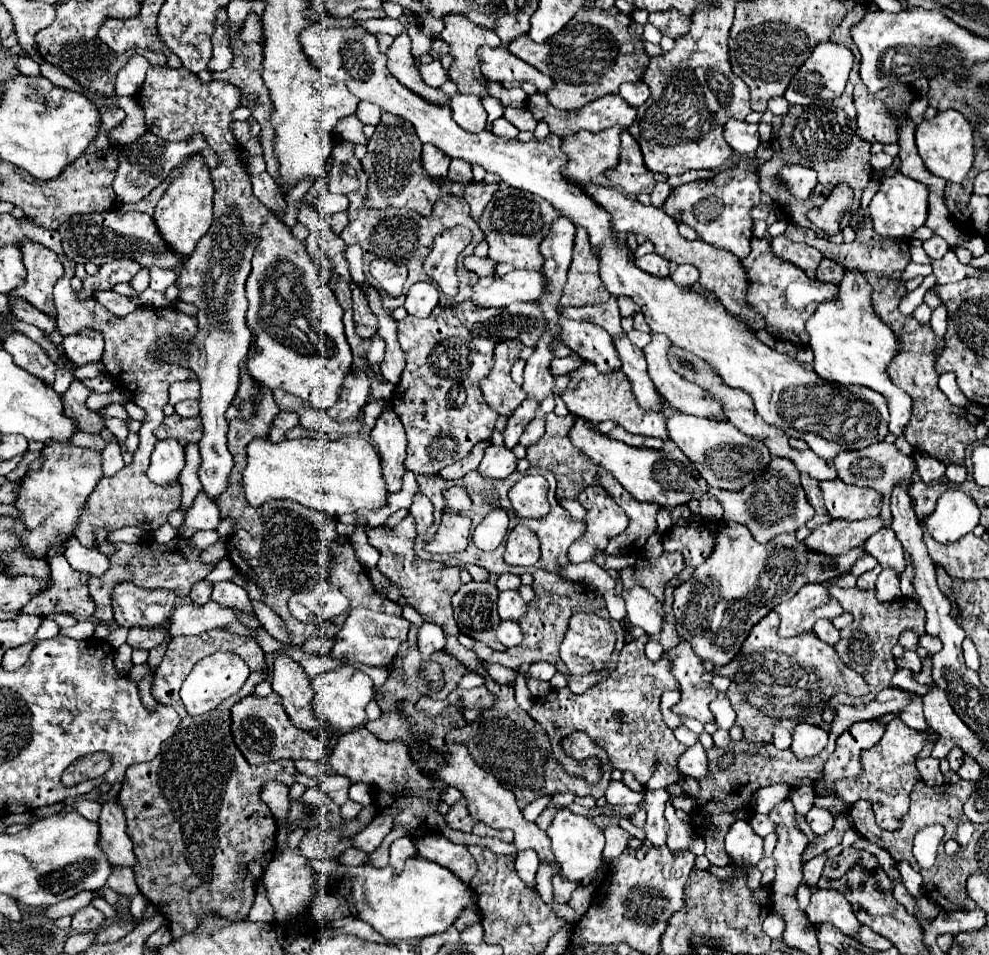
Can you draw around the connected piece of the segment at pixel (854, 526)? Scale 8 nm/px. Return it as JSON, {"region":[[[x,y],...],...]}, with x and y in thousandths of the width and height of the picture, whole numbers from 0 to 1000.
{"region":[[[879,541],[871,546],[838,546],[826,552],[814,564],[814,571],[822,577],[830,577],[836,581],[848,581],[862,573],[873,571],[877,562],[881,562],[893,552],[901,552],[901,543],[893,546],[891,541]]]}

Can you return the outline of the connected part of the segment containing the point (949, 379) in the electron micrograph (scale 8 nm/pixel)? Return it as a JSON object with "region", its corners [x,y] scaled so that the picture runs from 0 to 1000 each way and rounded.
{"region":[[[956,391],[949,395],[949,407],[960,416],[960,420],[968,426],[976,426],[979,423],[979,418],[972,412],[972,407],[966,401],[966,393],[964,391]]]}

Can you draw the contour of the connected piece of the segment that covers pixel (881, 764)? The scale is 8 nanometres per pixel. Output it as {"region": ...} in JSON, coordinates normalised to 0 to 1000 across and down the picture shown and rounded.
{"region":[[[901,753],[897,757],[895,770],[891,776],[881,782],[875,791],[871,791],[873,809],[869,814],[850,816],[844,820],[844,828],[854,841],[865,841],[869,837],[877,837],[883,843],[887,862],[891,868],[903,870],[911,864],[911,855],[919,849],[919,830],[927,818],[931,818],[929,807],[923,805],[925,793],[935,780],[935,770],[919,763],[911,753]]]}

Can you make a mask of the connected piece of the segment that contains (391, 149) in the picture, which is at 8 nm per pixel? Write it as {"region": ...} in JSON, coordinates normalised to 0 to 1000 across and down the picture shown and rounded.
{"region":[[[391,116],[385,118],[385,127],[379,133],[379,139],[371,148],[371,162],[365,166],[365,175],[371,181],[371,202],[369,217],[373,219],[393,219],[393,217],[412,217],[426,225],[436,225],[436,217],[444,206],[450,204],[466,204],[476,215],[476,227],[482,231],[505,198],[505,194],[486,194],[486,192],[458,192],[452,185],[436,185],[426,175],[426,148],[416,131],[395,131],[395,123]]]}

